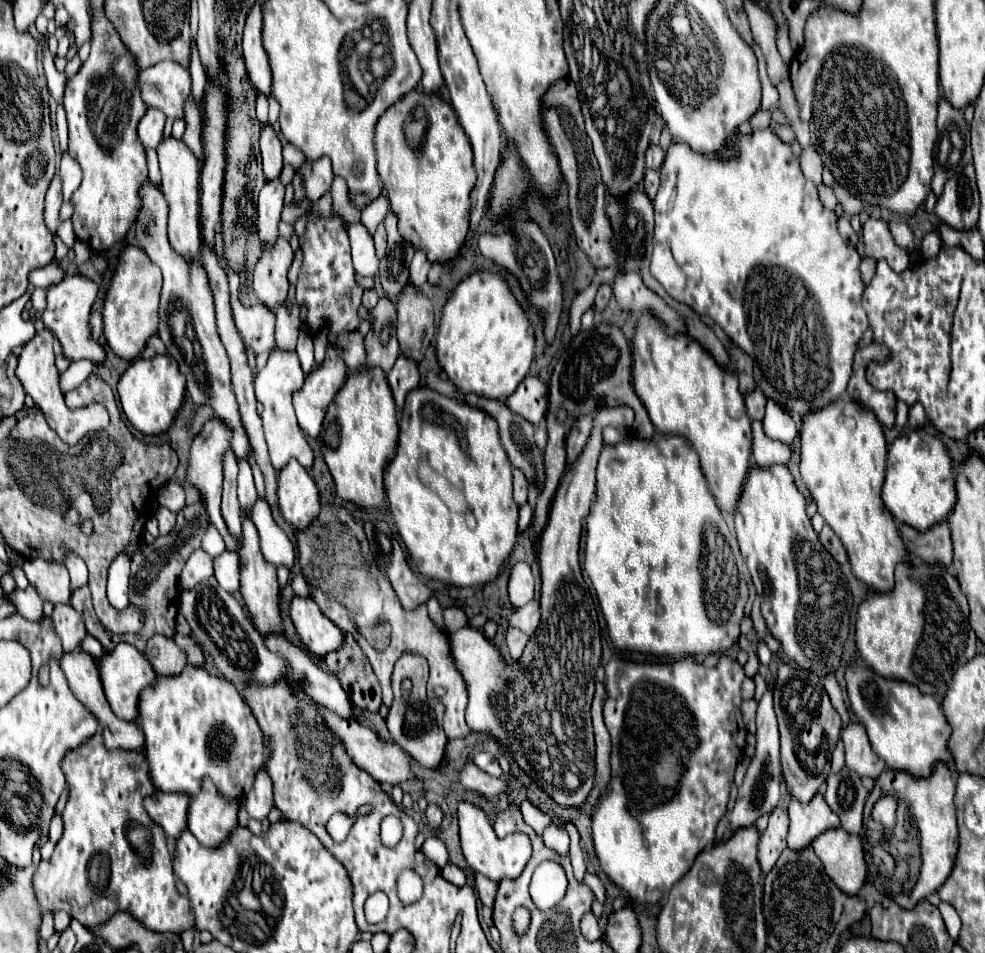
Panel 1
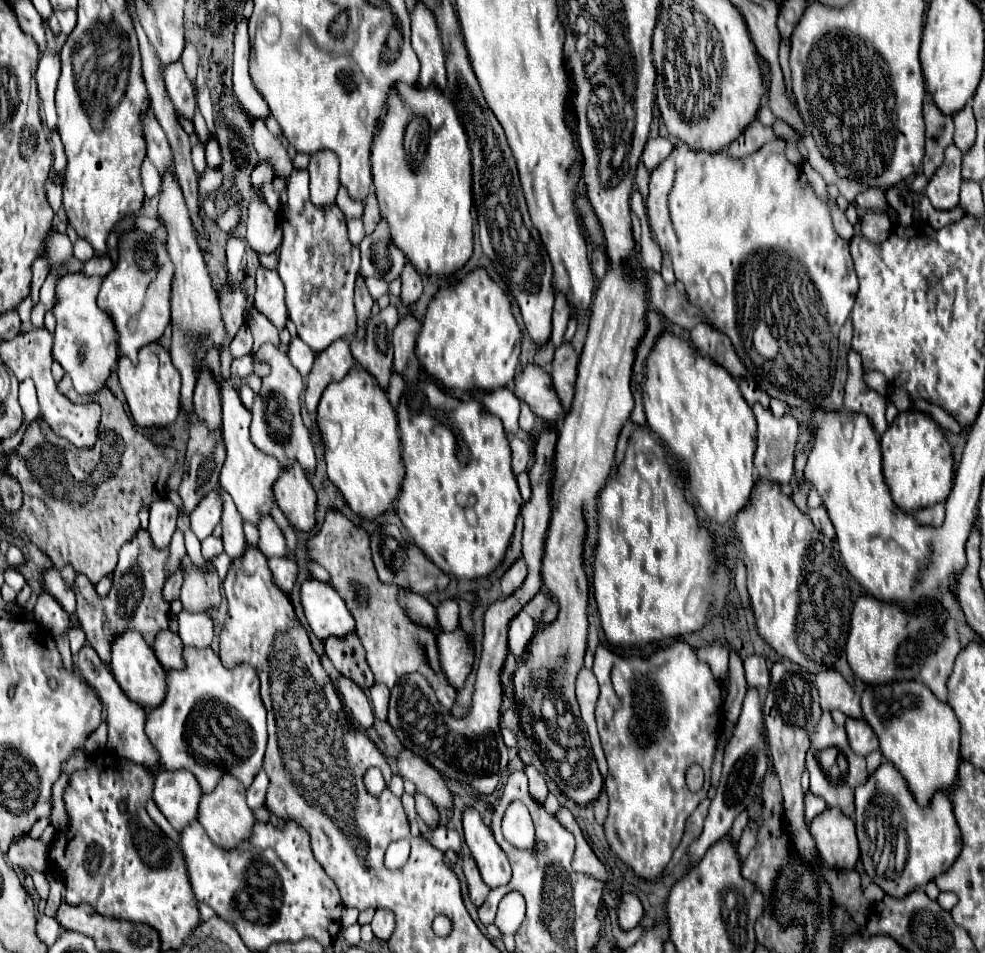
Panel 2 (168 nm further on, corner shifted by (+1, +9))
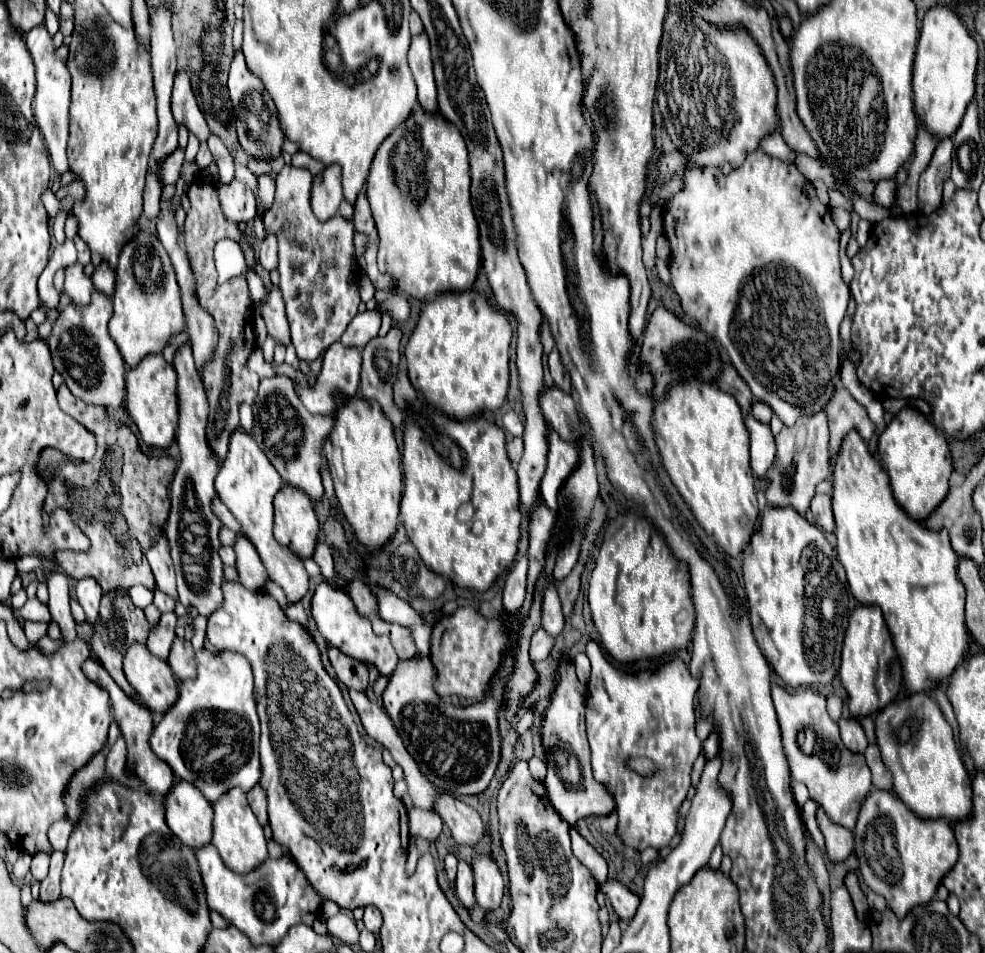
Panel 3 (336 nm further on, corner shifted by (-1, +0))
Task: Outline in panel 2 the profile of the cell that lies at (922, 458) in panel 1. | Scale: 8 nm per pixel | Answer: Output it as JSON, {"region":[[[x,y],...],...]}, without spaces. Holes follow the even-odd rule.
{"region":[[[918,410],[900,412],[888,430],[880,438],[882,444],[882,470],[886,484],[890,486],[890,494],[894,502],[914,514],[920,508],[946,502],[946,496],[952,488],[954,478],[954,460],[952,448],[944,438],[938,424],[926,414]]]}

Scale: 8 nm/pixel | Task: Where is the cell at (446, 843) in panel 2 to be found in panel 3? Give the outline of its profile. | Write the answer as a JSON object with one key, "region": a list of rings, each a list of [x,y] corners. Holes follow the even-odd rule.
{"region":[[[458,861],[458,879],[456,879],[456,895],[460,903],[470,909],[476,903],[474,895],[474,875],[466,861]]]}

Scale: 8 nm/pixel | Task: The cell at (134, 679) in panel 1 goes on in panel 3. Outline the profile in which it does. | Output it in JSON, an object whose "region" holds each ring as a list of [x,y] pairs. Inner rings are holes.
{"region":[[[132,643],[124,655],[124,675],[140,703],[150,711],[168,711],[178,697],[178,683],[166,661],[156,659],[146,645]]]}

